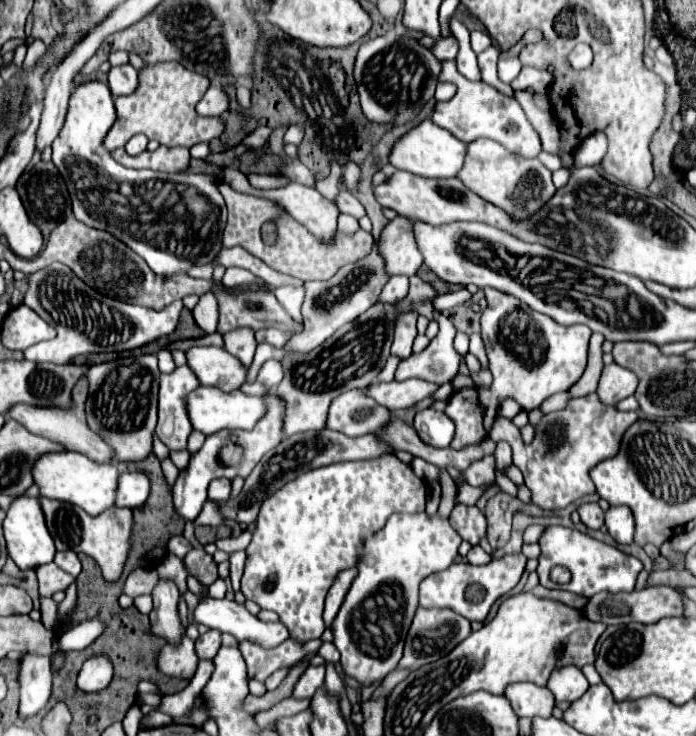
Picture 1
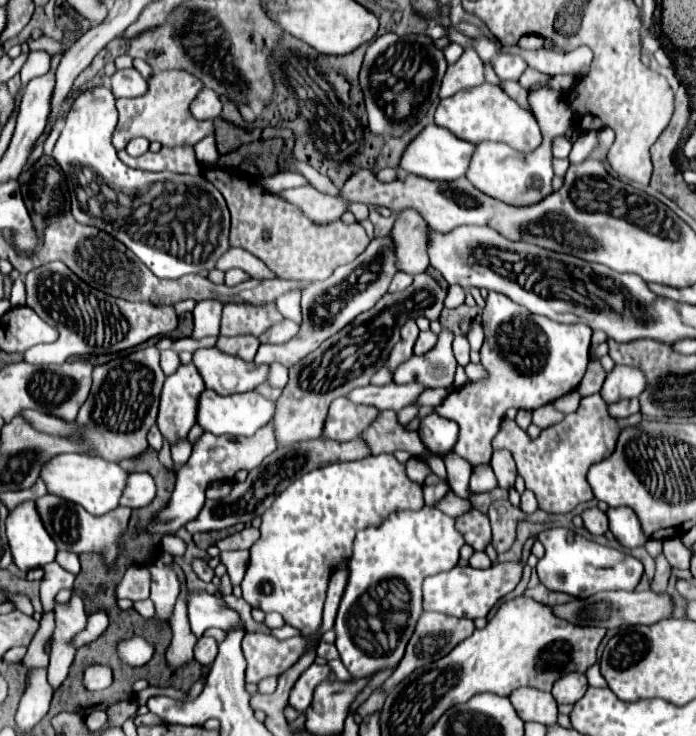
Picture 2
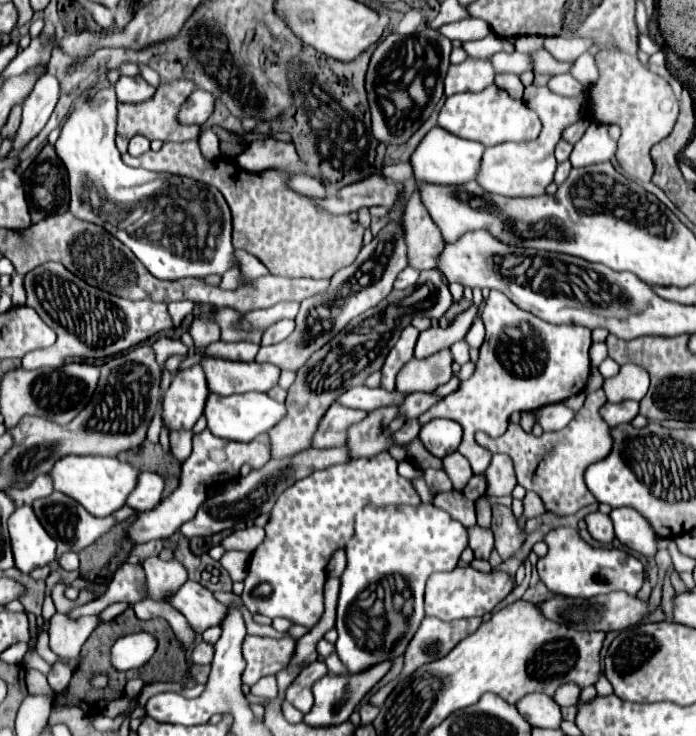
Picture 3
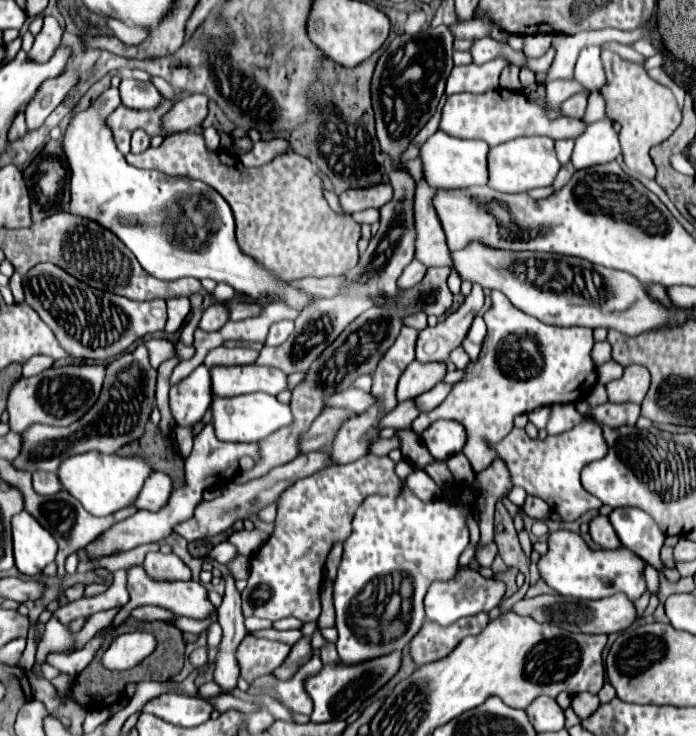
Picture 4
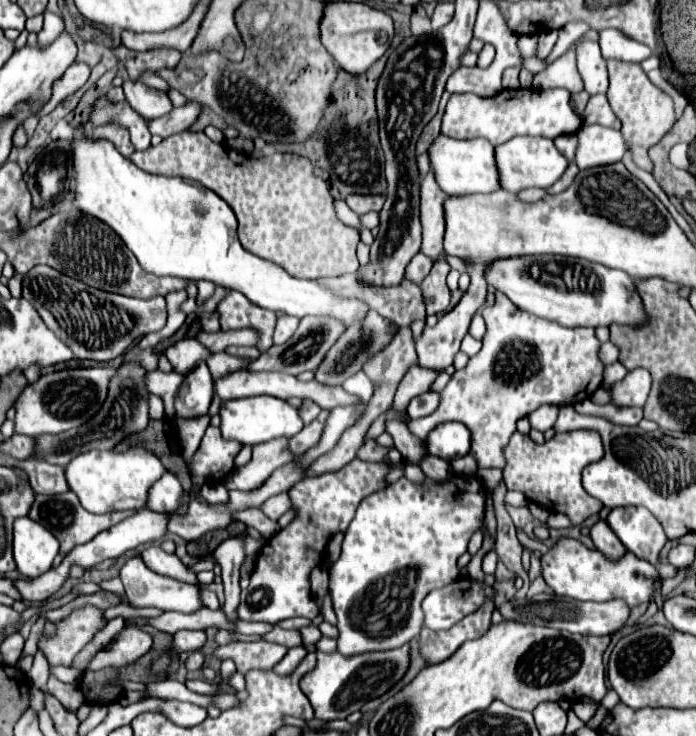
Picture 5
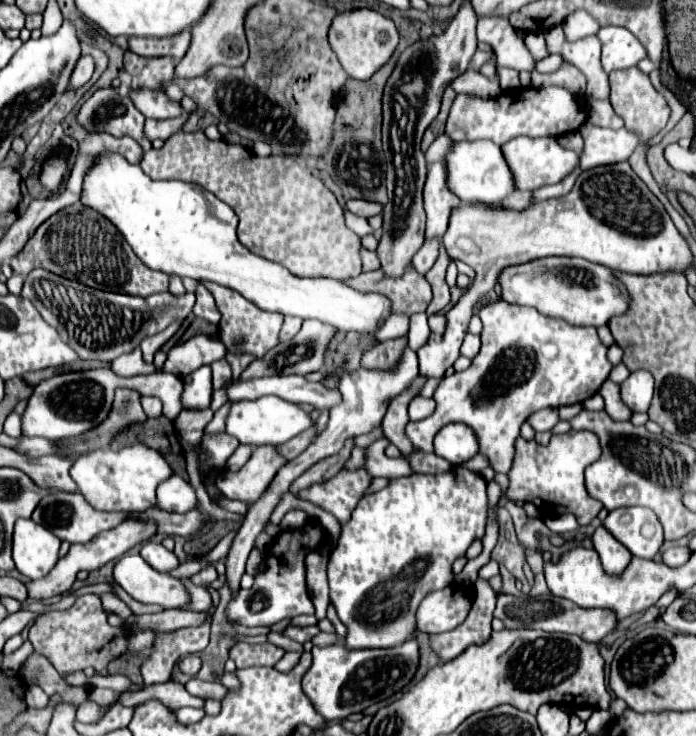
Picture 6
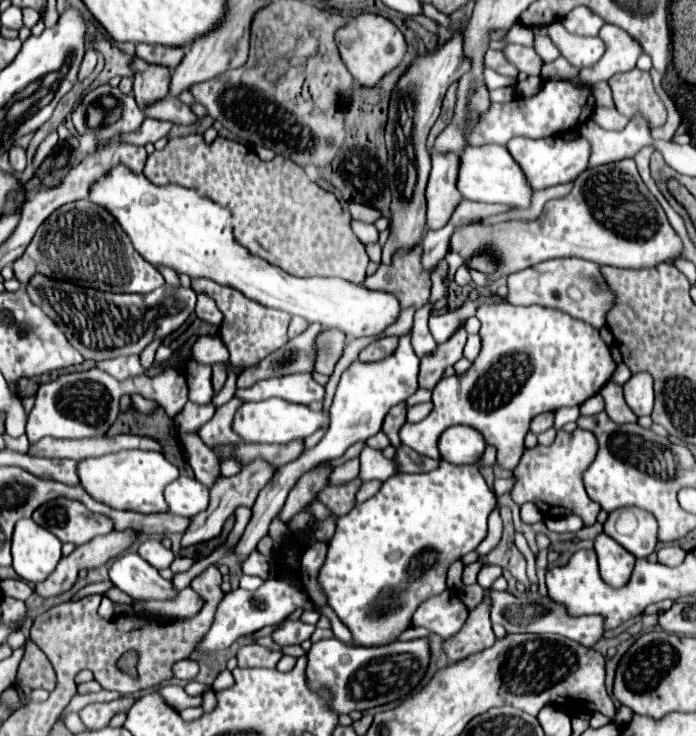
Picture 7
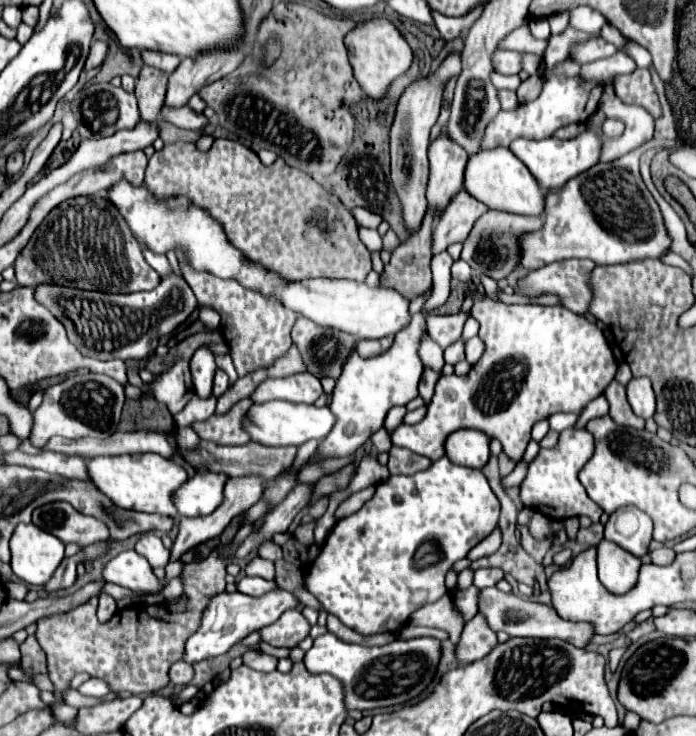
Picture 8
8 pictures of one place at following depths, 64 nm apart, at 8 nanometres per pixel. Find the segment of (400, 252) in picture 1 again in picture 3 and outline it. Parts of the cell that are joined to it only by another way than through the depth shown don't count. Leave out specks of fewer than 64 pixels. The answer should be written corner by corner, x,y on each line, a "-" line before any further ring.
417,188
406,201
402,225
408,244
408,266
416,270
436,268
436,256
444,246
444,238
424,210

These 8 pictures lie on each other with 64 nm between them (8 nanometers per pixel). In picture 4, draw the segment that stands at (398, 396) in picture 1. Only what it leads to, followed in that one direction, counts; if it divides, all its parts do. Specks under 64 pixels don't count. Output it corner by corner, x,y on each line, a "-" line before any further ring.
348,388
344,392
334,392
332,396
328,396
326,406
340,406
340,408
348,408
360,414
364,412
364,408
372,406
372,394
360,392
360,388

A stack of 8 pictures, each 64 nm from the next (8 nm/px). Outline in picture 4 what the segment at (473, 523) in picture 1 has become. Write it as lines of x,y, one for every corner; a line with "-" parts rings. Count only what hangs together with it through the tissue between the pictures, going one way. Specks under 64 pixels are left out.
490,542
486,546
476,546
476,560
480,566
492,566
492,560
496,556
496,544

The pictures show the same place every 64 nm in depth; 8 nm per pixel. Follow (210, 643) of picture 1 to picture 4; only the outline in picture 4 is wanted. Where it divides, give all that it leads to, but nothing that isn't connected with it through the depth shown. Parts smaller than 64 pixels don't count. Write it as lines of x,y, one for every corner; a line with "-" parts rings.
202,646
202,648
196,648
192,654
190,654
190,662
194,668
200,668
208,662
208,648

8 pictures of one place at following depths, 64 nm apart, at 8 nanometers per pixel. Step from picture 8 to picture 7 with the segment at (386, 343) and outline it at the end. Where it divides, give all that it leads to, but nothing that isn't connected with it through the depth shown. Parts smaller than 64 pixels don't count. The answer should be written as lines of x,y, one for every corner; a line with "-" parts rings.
390,336
390,338
382,338
370,346
366,346
358,360
360,362
376,362
376,360
384,360
388,354
392,354
392,350
396,350
396,344
398,344
398,338
396,336

